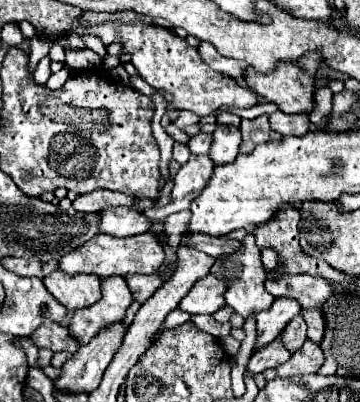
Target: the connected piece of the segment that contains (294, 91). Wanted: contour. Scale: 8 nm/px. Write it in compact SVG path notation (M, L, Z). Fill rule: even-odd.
M308 53L302 63L304 63L302 69L294 63L280 63L276 71L266 73L266 75L262 75L254 69L248 69L246 71L246 83L258 95L262 95L270 103L274 103L284 113L310 113L314 107L314 73L316 73L320 61L318 61L316 53Z

